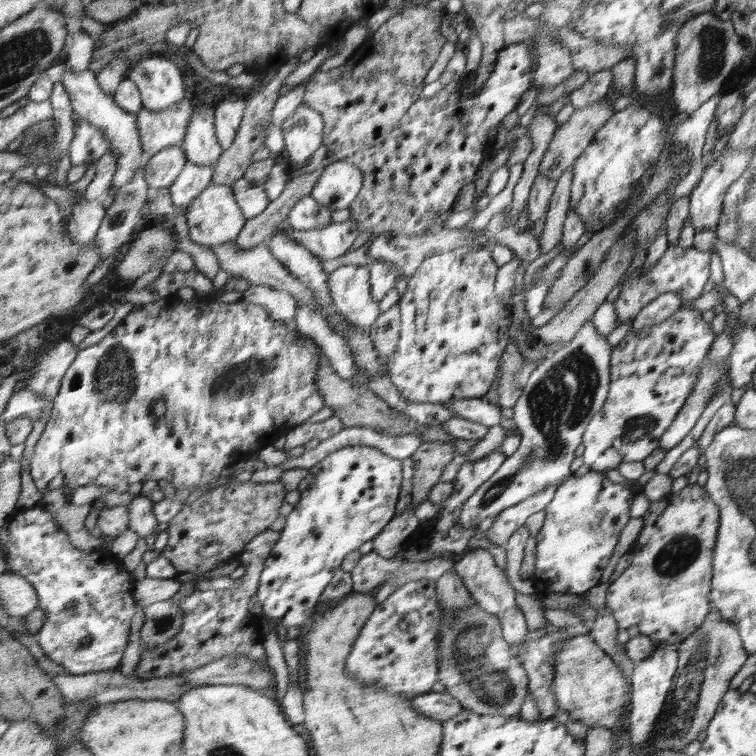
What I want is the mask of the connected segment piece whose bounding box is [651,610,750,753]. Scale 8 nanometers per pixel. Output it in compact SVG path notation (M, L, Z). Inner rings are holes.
M715 610L708 614L699 630L679 643L678 673L671 684L671 694L667 695L667 703L657 718L655 728L653 728L651 745L655 749L672 749L684 752L685 747L696 740L700 732L710 726L723 696L728 691L730 679L742 668L749 656L747 650L744 649L742 637L736 625L720 616L719 612Z

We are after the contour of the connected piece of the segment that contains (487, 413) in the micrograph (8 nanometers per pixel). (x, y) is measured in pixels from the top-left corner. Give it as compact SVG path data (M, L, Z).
M482 398L449 400L449 402L443 402L442 405L453 410L456 416L484 424L489 429L500 422L500 412L502 408L498 405L489 403L488 400L483 400Z

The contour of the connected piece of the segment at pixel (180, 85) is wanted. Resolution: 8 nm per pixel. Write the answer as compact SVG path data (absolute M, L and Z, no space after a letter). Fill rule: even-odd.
M159 52L132 66L128 78L138 84L143 106L162 112L185 100L187 79L183 70L179 59L167 58Z

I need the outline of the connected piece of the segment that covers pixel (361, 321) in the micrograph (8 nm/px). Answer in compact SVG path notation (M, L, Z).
M346 265L332 271L327 280L335 309L362 330L368 330L381 314L379 302L370 294L369 272L369 265Z

